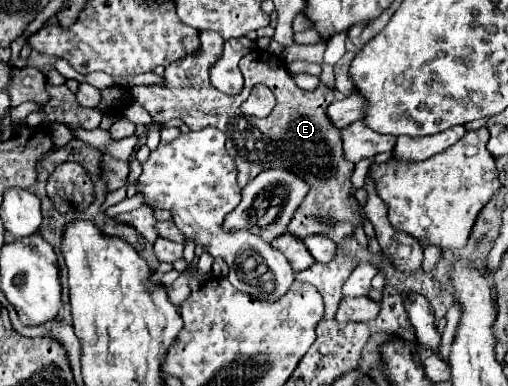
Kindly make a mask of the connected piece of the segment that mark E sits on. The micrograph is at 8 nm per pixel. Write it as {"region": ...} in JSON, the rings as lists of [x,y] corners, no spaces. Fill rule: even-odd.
{"region":[[[200,32],[200,48],[166,68],[166,86],[134,86],[134,102],[142,104],[155,122],[180,118],[190,130],[202,130],[208,126],[222,130],[226,134],[228,154],[234,158],[238,170],[240,188],[270,168],[282,168],[302,178],[310,186],[310,192],[296,208],[288,232],[300,240],[310,234],[326,234],[340,246],[354,236],[356,228],[364,226],[364,214],[358,198],[352,194],[350,178],[354,164],[344,156],[342,130],[336,128],[326,114],[336,90],[322,82],[310,92],[298,88],[280,58],[272,54],[268,56],[264,50],[256,48],[240,60],[244,90],[238,96],[226,96],[208,80],[208,68],[220,58],[224,42],[218,32]],[[255,84],[266,84],[276,94],[276,106],[266,118],[250,118],[240,112],[240,104],[248,98]]]}

